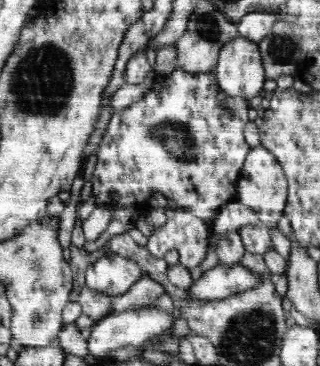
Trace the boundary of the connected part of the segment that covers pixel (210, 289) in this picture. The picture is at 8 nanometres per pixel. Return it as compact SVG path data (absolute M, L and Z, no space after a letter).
M219 264L205 271L186 290L196 300L209 301L245 291L257 283L258 278L252 276L244 266Z

